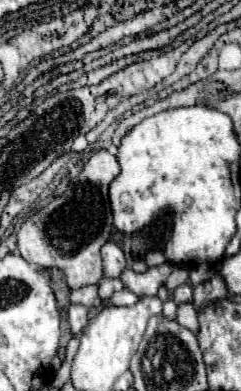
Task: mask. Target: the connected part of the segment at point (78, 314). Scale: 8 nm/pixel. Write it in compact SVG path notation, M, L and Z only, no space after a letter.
M73 304L69 308L69 318L67 320L69 320L69 326L71 326L73 334L79 334L87 324L87 308L79 306L79 304Z

